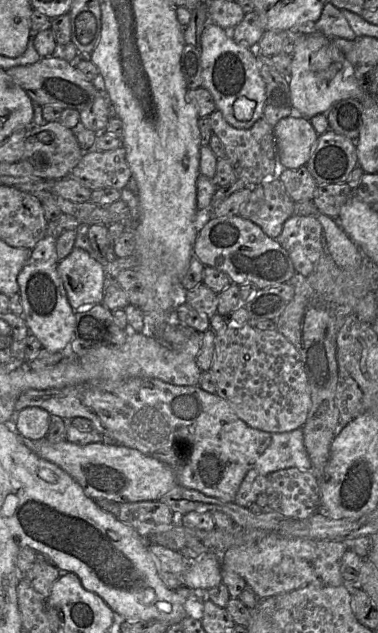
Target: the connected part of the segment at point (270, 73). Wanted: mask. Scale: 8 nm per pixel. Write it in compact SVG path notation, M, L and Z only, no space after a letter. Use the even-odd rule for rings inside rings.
M256 53L260 74L266 86L266 104L274 107L292 107L289 81L273 65L271 58Z

